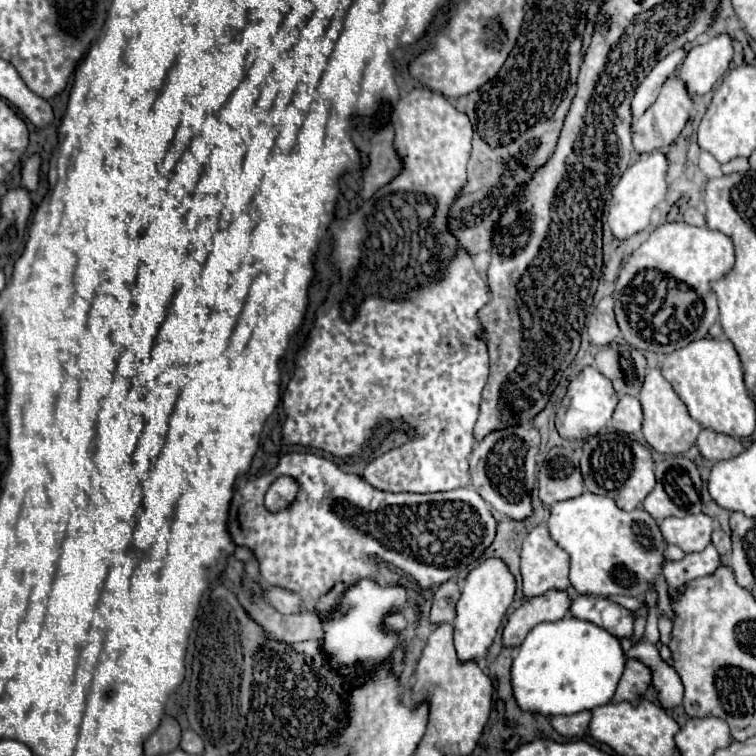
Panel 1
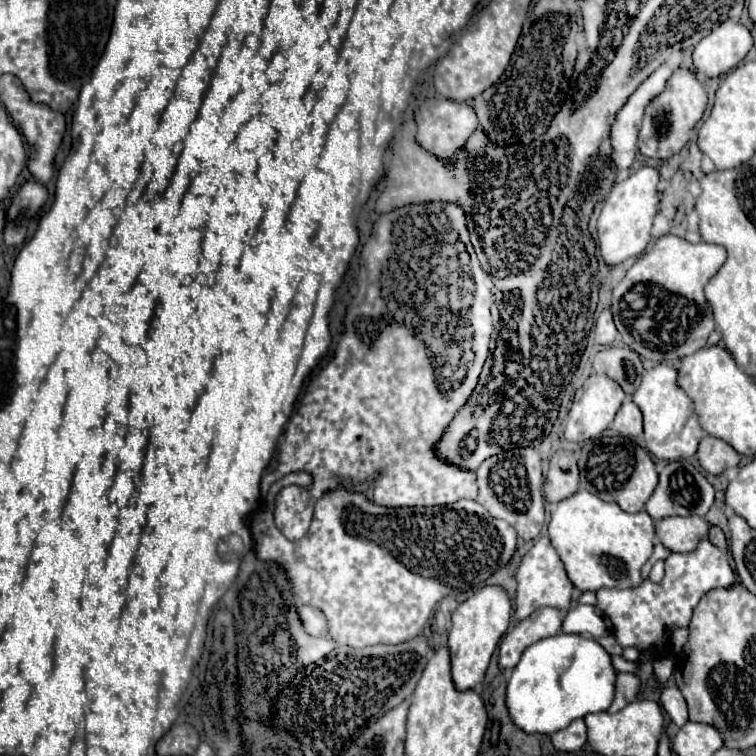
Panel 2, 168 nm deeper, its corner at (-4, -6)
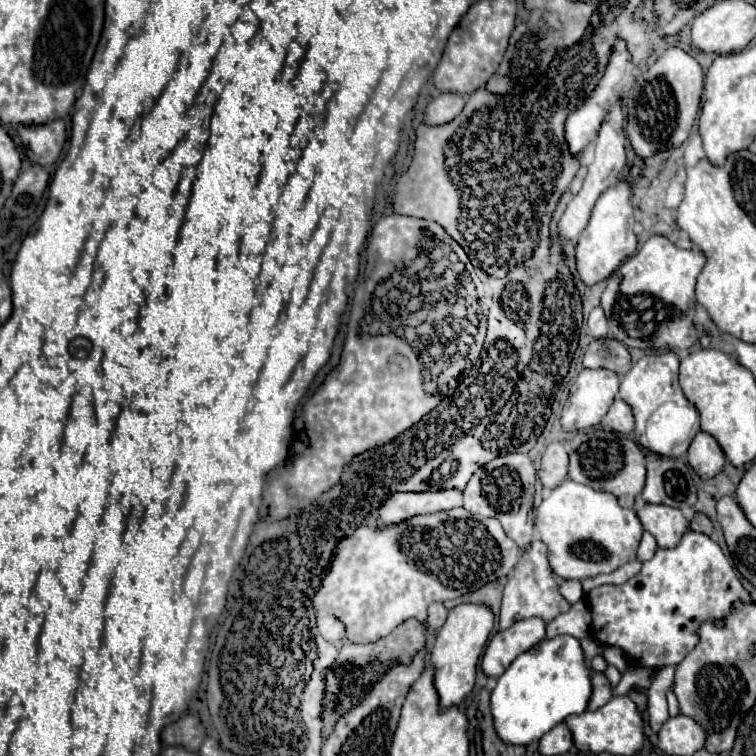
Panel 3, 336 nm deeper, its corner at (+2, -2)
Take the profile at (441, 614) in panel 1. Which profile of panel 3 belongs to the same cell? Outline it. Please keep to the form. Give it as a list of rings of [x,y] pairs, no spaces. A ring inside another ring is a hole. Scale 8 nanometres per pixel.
[[[436,602],[436,604],[432,604],[432,606],[428,608],[428,620],[426,620],[426,624],[428,624],[430,628],[438,630],[438,628],[442,626],[442,622],[446,620],[446,614],[448,614],[448,610],[444,608],[444,604]]]

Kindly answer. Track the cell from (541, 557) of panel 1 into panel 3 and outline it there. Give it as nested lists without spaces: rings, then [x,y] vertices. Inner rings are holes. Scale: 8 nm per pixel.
[[[534,540],[520,556],[516,568],[512,570],[512,576],[508,578],[504,586],[502,596],[502,610],[500,610],[500,630],[510,628],[516,620],[540,616],[542,620],[550,622],[562,612],[570,610],[570,602],[558,592],[558,582],[554,578],[554,572],[548,562],[548,546],[542,540]]]

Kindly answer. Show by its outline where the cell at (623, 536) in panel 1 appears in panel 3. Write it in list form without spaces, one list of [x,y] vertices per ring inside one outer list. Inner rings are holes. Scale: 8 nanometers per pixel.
[[[566,478],[538,506],[536,530],[548,546],[548,560],[556,576],[564,580],[586,580],[598,574],[612,574],[624,562],[636,560],[642,538],[642,522],[634,510],[622,508],[608,492],[596,492]]]

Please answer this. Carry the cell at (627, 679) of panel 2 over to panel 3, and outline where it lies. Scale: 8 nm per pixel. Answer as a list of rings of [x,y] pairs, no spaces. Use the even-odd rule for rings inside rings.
[[[594,672],[592,674],[592,698],[590,698],[590,706],[588,710],[596,710],[604,704],[608,704],[608,700],[612,700],[612,684],[606,678],[604,672]]]

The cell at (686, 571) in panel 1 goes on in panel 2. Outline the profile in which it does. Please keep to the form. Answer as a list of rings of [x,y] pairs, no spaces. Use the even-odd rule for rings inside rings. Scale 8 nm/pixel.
[[[702,540],[694,552],[670,554],[666,558],[666,574],[662,582],[644,580],[638,588],[600,588],[596,592],[596,606],[610,618],[614,626],[616,642],[626,648],[634,646],[638,650],[656,650],[668,646],[670,636],[676,628],[686,628],[692,618],[694,606],[700,598],[716,588],[732,588],[736,582],[728,558],[710,540]]]

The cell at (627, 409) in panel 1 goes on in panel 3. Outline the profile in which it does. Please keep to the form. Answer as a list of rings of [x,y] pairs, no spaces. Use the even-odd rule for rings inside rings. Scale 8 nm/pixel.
[[[616,398],[614,404],[612,404],[612,408],[608,410],[608,414],[606,414],[606,418],[604,418],[604,424],[608,424],[612,430],[622,432],[622,434],[632,432],[632,430],[634,430],[632,408],[630,408],[624,400]]]

